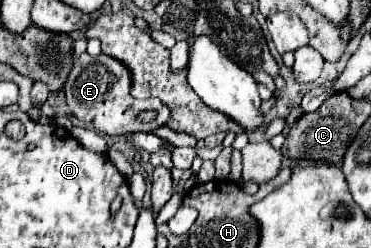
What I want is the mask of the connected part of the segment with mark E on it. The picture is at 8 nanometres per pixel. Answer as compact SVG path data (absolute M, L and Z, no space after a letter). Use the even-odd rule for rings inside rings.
M87 52L73 60L73 68L63 86L67 106L71 108L73 116L91 124L97 132L103 132L109 136L125 136L131 132L151 132L169 120L169 108L159 98L137 100L129 94L129 88L131 88L131 74L119 60L105 54L89 56ZM145 110L157 112L157 118L153 122L139 120L139 114Z

